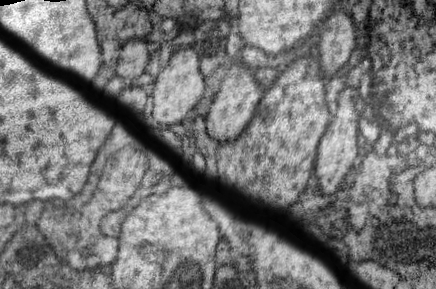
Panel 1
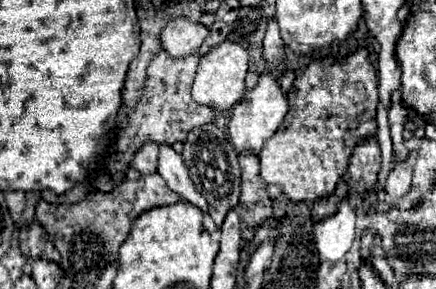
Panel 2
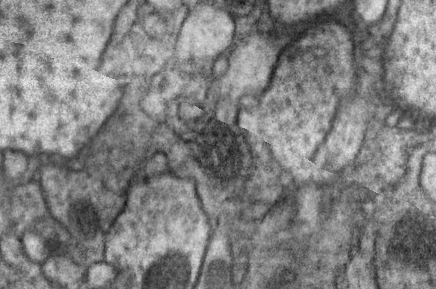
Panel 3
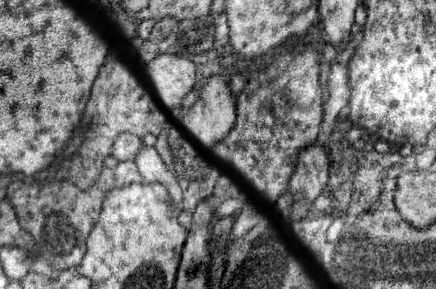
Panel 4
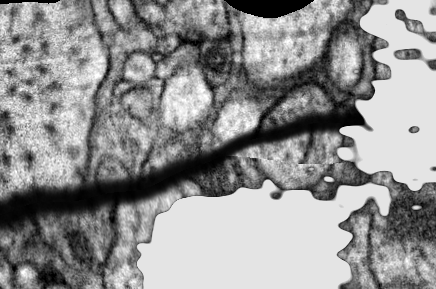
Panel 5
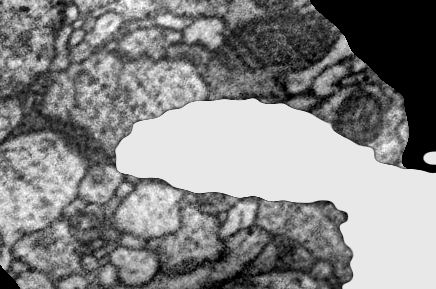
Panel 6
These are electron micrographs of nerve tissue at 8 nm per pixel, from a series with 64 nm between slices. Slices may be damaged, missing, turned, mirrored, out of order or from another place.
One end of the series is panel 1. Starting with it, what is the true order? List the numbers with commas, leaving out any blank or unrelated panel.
1, 5, 3, 4, 2, 6

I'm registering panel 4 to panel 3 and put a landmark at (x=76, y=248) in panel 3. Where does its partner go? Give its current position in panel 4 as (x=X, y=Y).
(x=54, y=262)

